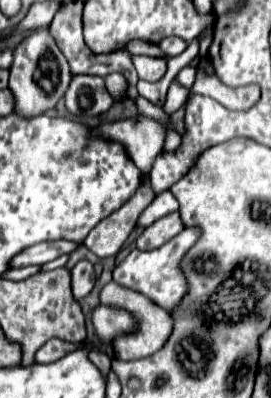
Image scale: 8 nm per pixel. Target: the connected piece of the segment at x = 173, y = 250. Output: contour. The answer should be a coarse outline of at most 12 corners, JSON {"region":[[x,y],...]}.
{"region":[[186,227],[154,251],[134,249],[114,281],[172,313],[190,283],[182,259],[200,235]]}

